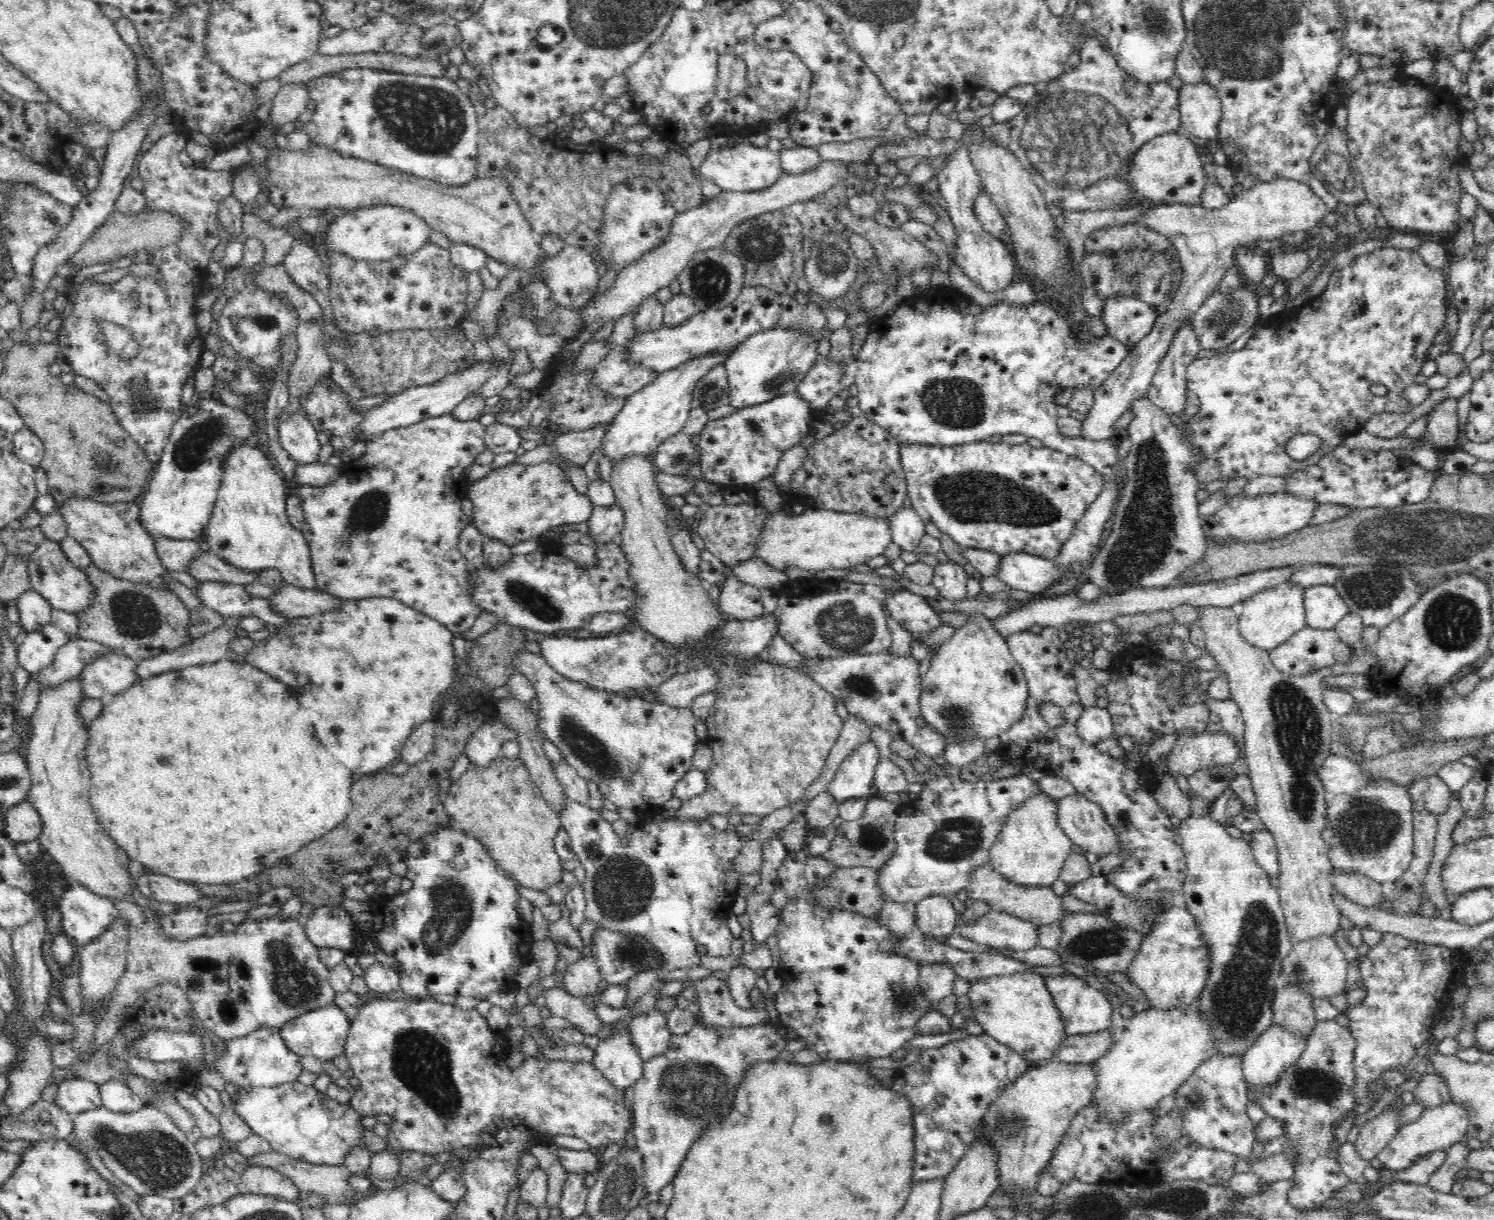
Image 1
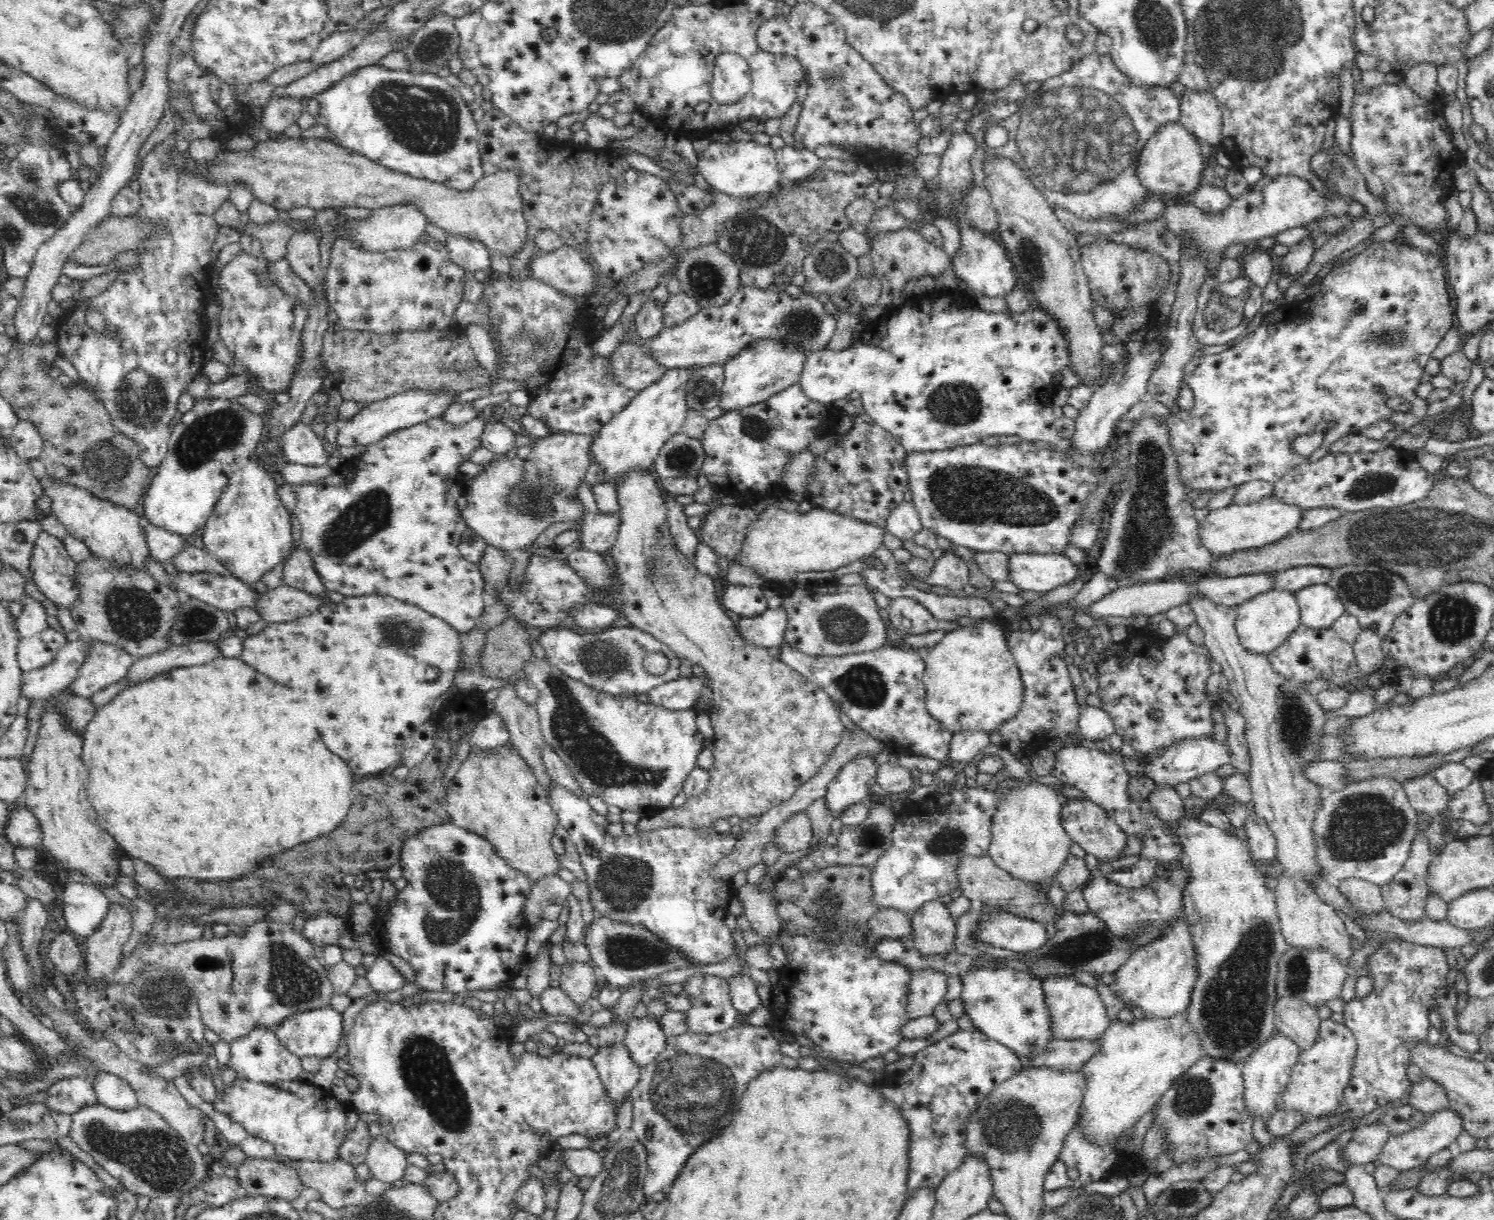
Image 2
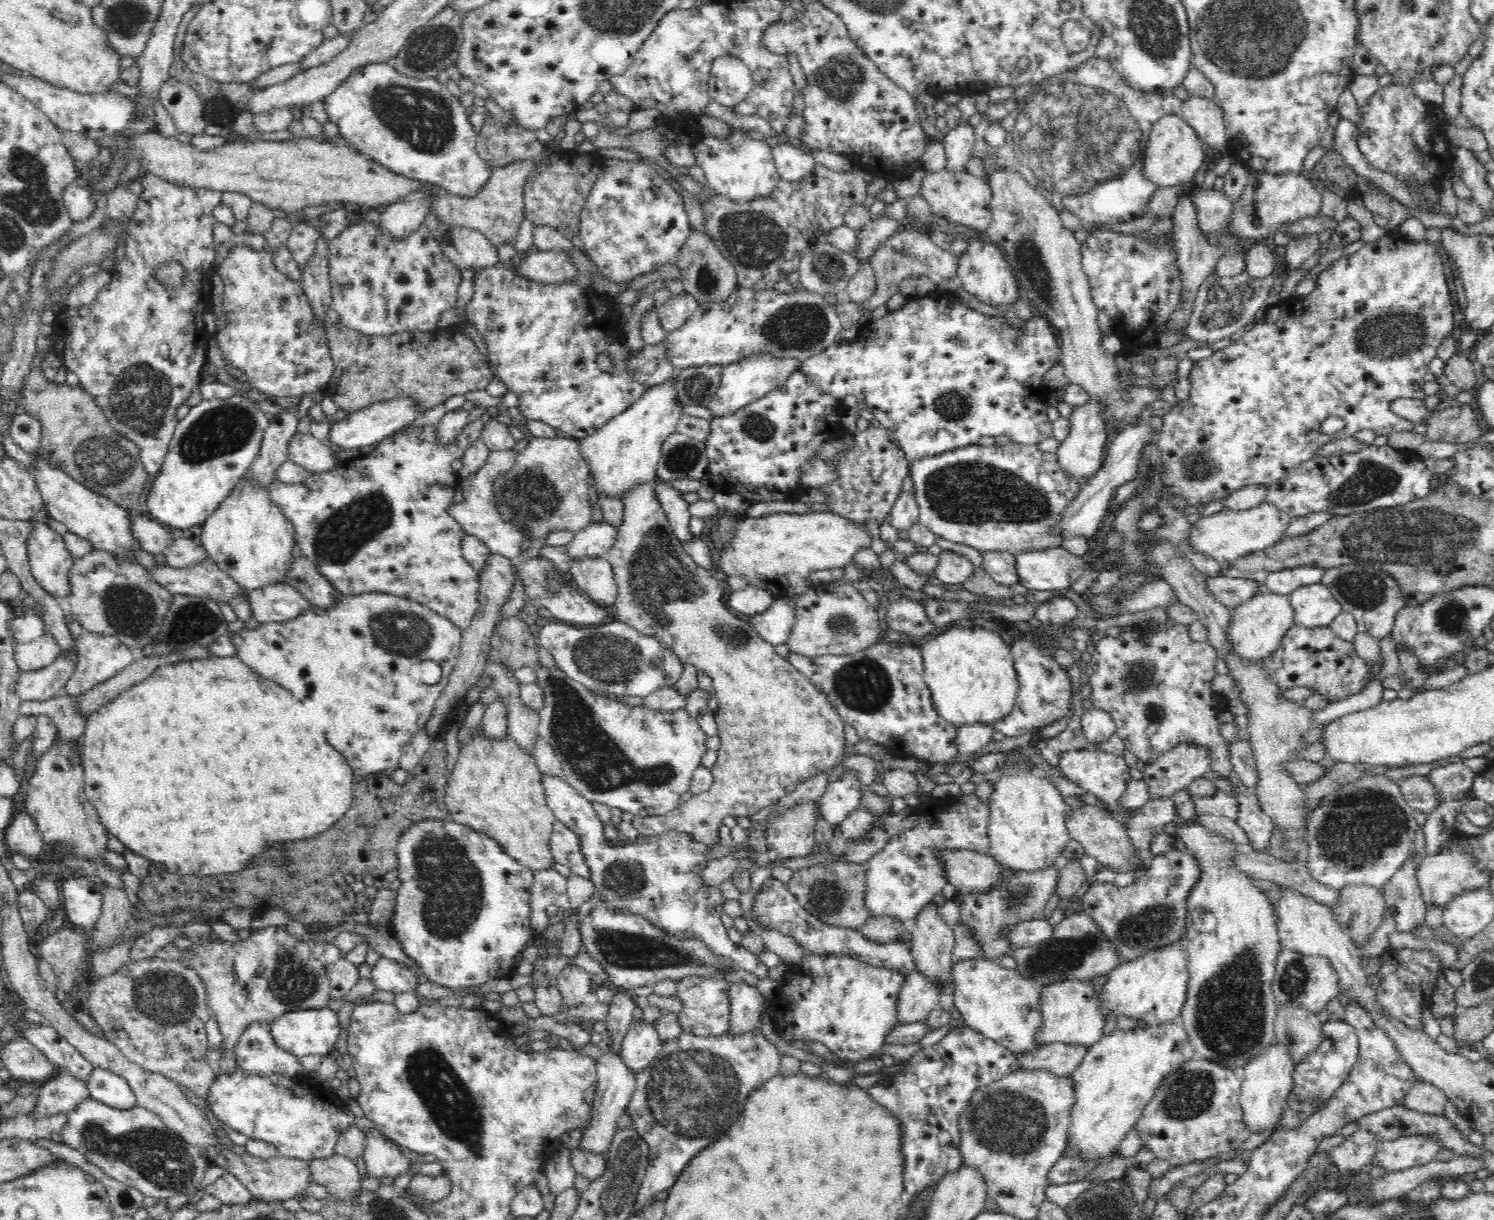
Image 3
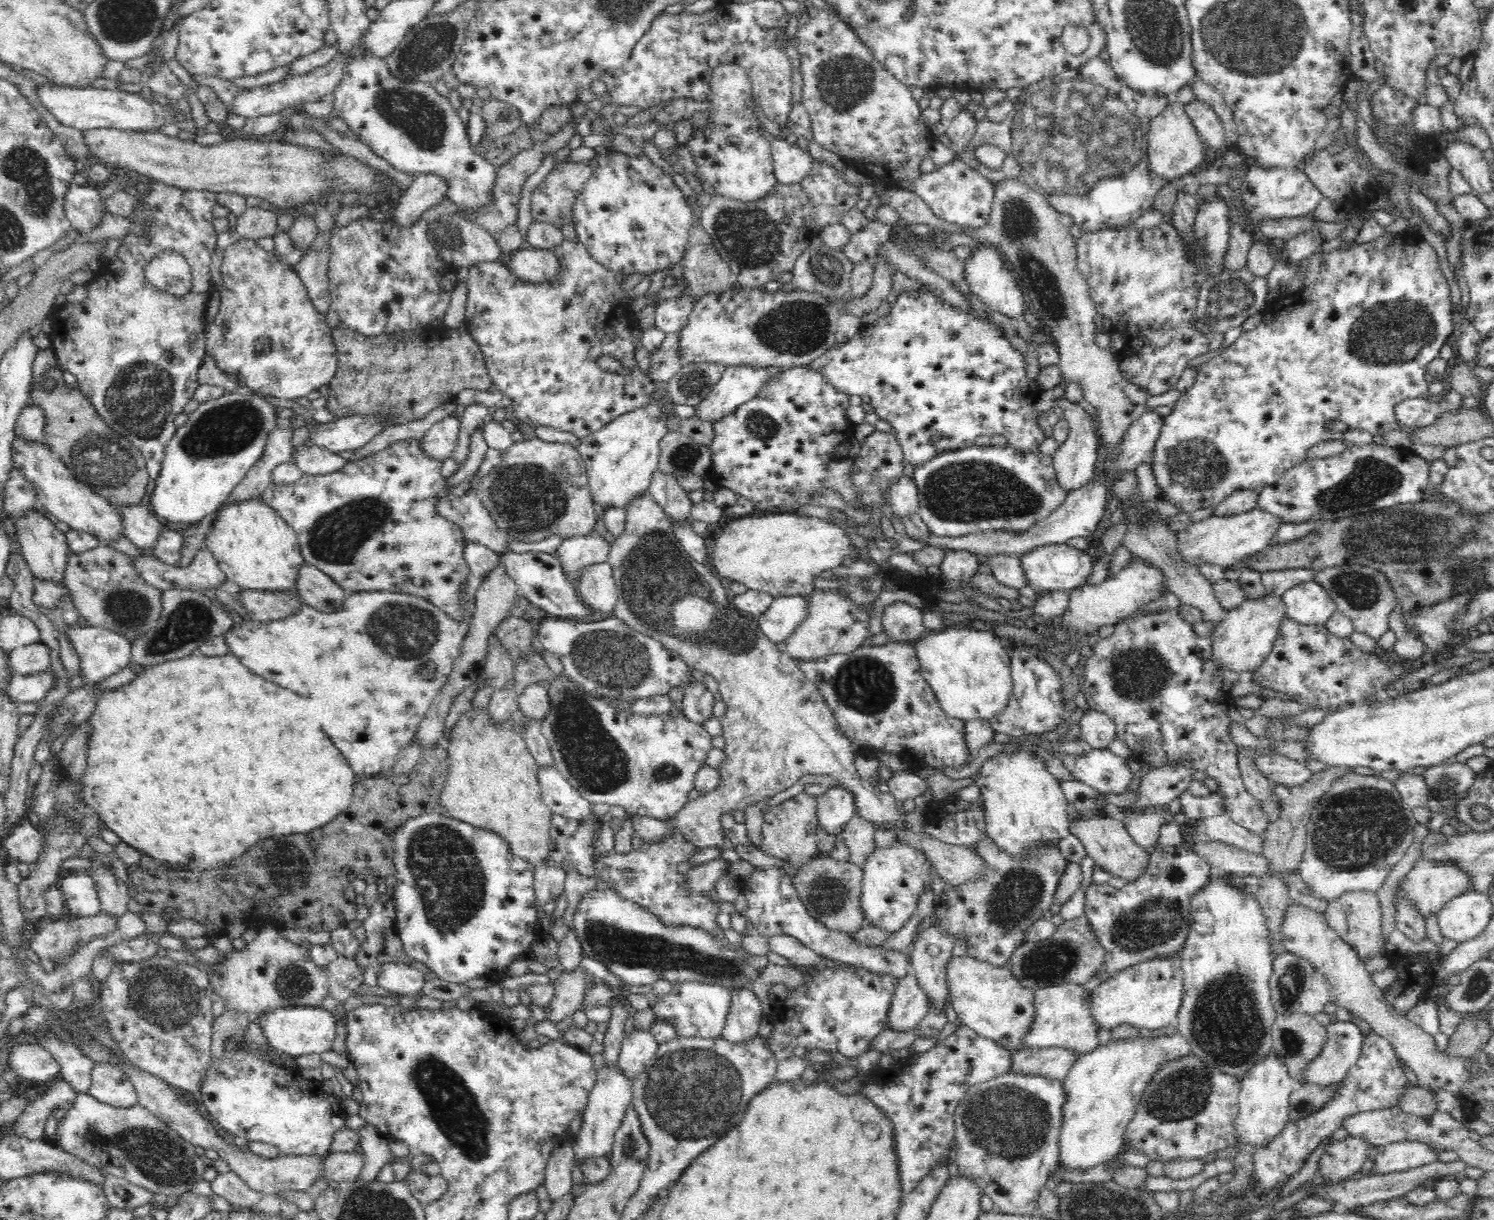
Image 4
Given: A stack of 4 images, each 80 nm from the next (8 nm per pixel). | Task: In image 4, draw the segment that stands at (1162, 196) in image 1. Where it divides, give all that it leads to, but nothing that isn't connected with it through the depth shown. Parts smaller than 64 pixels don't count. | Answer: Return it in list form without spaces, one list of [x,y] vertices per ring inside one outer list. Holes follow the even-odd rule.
[[[1170,98],[1170,102],[1158,116],[1150,119],[1146,134],[1148,135],[1147,160],[1150,169],[1168,179],[1168,182],[1204,165],[1202,156],[1206,146],[1202,142],[1202,137],[1186,112],[1185,105],[1174,98]]]

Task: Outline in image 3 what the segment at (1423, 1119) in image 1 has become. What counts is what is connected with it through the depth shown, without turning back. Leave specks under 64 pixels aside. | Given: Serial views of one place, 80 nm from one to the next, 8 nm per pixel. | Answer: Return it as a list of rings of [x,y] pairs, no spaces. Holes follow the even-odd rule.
[[[1401,1136],[1382,1142],[1375,1157],[1382,1169],[1396,1172],[1432,1162],[1440,1148],[1439,1142],[1427,1136]]]

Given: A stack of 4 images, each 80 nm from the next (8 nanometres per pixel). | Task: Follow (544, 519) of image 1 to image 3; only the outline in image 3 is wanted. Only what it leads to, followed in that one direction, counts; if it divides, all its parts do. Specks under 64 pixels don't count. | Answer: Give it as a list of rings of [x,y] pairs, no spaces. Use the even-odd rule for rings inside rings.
[[[513,449],[490,451],[486,464],[478,472],[472,474],[472,476],[468,476],[468,478],[464,478],[460,482],[459,489],[463,494],[464,500],[462,502],[452,501],[447,506],[447,513],[455,522],[460,524],[460,527],[466,532],[466,535],[478,538],[493,554],[500,554],[511,560],[518,558],[522,546],[526,544],[527,536],[522,533],[522,529],[518,529],[518,527],[514,527],[514,525],[510,525],[510,523],[502,520],[496,507],[493,506],[491,482],[496,475],[510,470],[514,455],[515,451]]]

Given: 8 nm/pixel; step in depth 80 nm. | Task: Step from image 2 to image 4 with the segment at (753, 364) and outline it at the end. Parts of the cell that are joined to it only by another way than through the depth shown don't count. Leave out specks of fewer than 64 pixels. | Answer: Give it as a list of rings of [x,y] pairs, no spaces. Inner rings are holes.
[[[727,367],[720,381],[708,392],[706,398],[695,406],[693,417],[702,422],[714,423],[732,414],[743,402],[756,398],[760,388],[780,370],[782,368]]]

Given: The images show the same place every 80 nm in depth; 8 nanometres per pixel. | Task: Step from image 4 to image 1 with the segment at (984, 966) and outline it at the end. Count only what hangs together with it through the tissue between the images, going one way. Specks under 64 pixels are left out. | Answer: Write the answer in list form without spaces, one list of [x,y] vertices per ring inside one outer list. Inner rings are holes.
[[[1030,971],[968,980],[970,1012],[984,1033],[1009,1046],[1029,1062],[1045,1063],[1064,1038],[1063,1022],[1046,988],[1045,977]]]

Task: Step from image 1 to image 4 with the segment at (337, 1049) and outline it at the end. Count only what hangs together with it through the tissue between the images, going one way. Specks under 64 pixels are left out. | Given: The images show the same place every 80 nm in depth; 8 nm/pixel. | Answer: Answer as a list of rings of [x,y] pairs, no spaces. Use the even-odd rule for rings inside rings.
[[[282,1006],[262,1011],[254,1021],[262,1031],[266,1045],[290,1057],[326,1052],[332,1048],[336,1036],[334,1014],[321,1006]]]

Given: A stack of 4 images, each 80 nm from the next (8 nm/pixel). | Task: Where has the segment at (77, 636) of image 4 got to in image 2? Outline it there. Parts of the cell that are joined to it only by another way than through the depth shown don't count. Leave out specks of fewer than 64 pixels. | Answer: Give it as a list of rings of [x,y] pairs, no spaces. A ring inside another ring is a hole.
[[[87,639],[87,653],[79,666],[76,678],[69,682],[70,694],[88,698],[97,690],[126,676],[136,657],[118,643]]]

